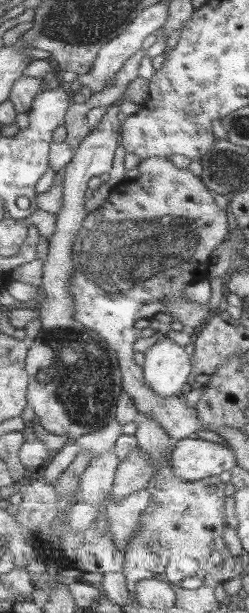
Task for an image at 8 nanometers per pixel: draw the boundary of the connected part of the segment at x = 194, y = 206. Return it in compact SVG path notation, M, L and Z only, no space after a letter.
M160 157L146 159L146 161L143 161L138 165L137 169L139 169L139 176L136 179L133 179L131 184L118 185L118 189L112 190L108 199L104 200L101 206L98 206L93 212L89 213L89 216L84 220L77 235L78 241L76 241L76 247L74 247L75 270L71 277L71 290L69 293L71 293L71 298L73 299L75 307L73 318L76 319L76 321L79 321L82 325L95 330L104 340L107 341L112 353L119 358L119 365L123 372L124 391L134 399L142 417L150 416L151 418L156 419L156 421L159 421L165 427L165 430L169 433L170 437L177 442L179 440L193 437L197 432L204 429L199 411L197 410L196 405L190 407L190 405L186 403L186 399L183 397L170 397L166 399L152 391L152 387L147 384L143 366L136 365L136 361L134 361L135 343L139 339L138 329L135 325L138 320L152 319L154 315L158 315L158 313L169 313L174 319L181 321L185 329L190 328L195 331L198 331L209 321L207 317L212 311L209 304L205 303L204 305L200 305L199 303L191 303L191 301L188 301L183 297L183 293L185 292L187 285L195 284L207 279L208 271L210 271L212 251L216 251L218 245L224 243L226 235L232 231L230 230L232 220L225 208L220 208L216 205L216 201L214 201L215 193L208 189L208 187L202 182L200 176L196 177L192 171L189 171L188 169L179 169L179 167L174 164L175 163L171 160Z

